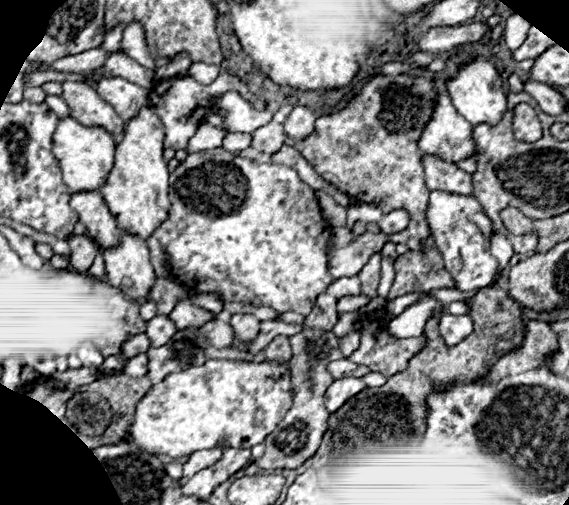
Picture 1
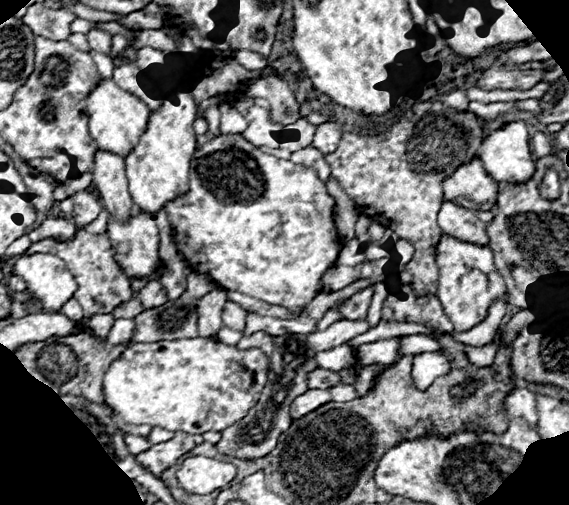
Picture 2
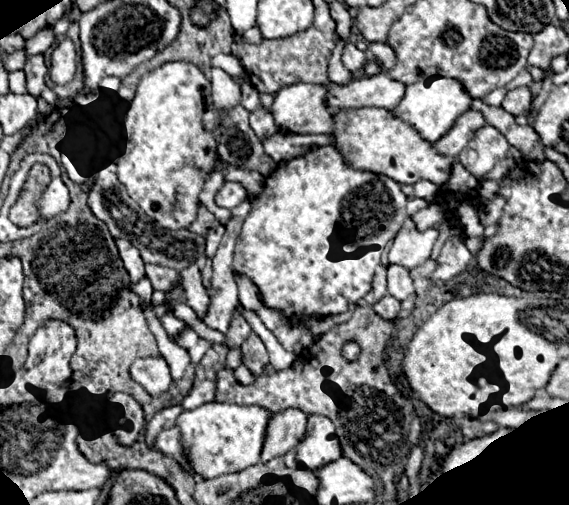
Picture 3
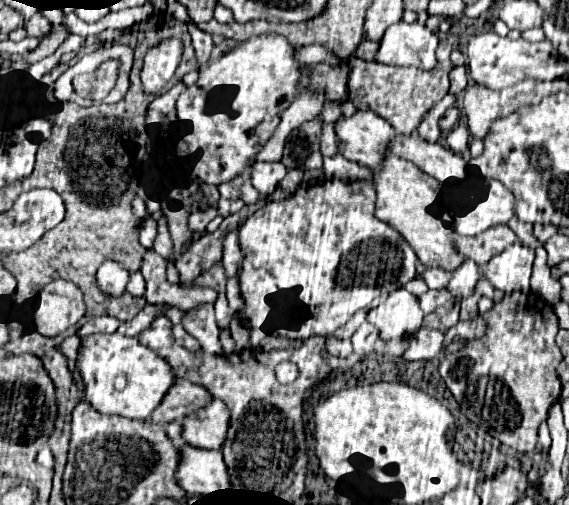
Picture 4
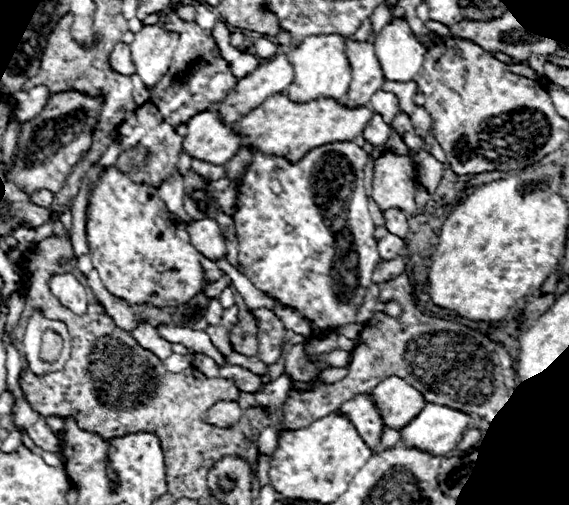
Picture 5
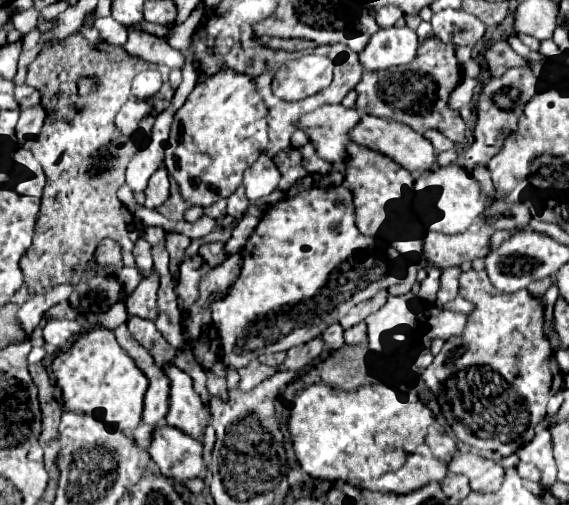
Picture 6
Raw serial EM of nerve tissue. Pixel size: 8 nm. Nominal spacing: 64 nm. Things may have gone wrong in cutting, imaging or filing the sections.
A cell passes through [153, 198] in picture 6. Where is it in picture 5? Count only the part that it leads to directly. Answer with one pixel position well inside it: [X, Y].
[199, 341]

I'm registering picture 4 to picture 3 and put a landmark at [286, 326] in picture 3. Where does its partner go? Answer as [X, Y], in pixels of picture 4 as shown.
[247, 316]

